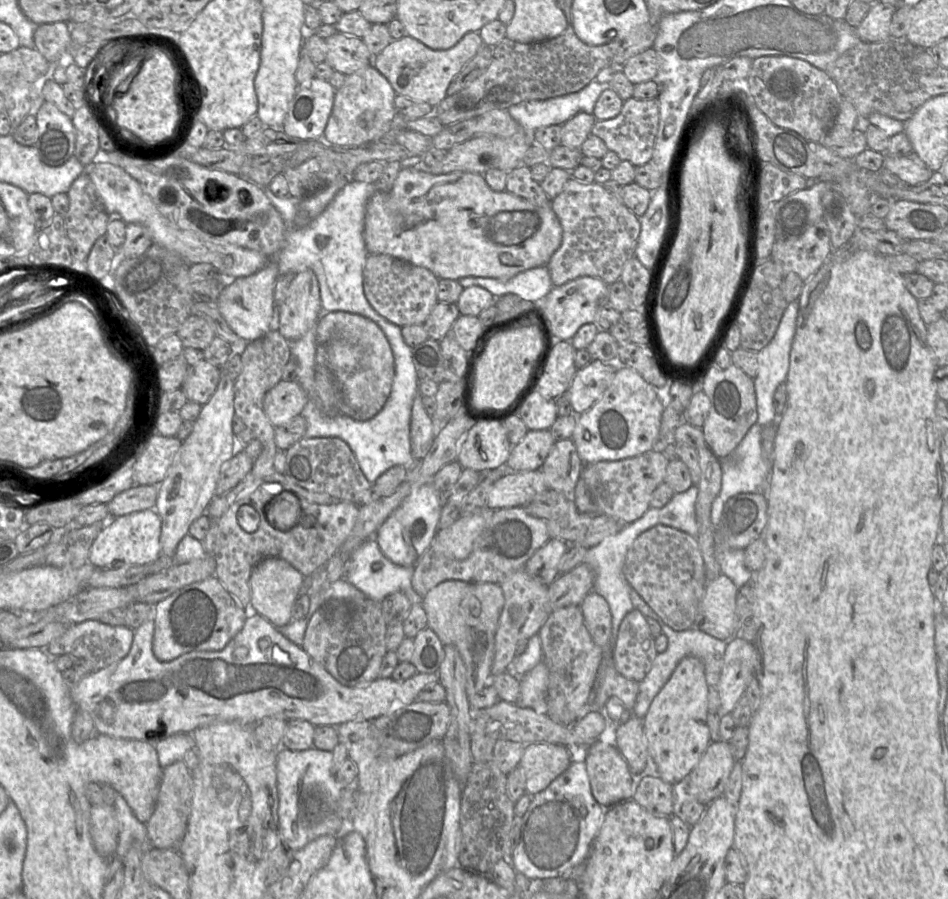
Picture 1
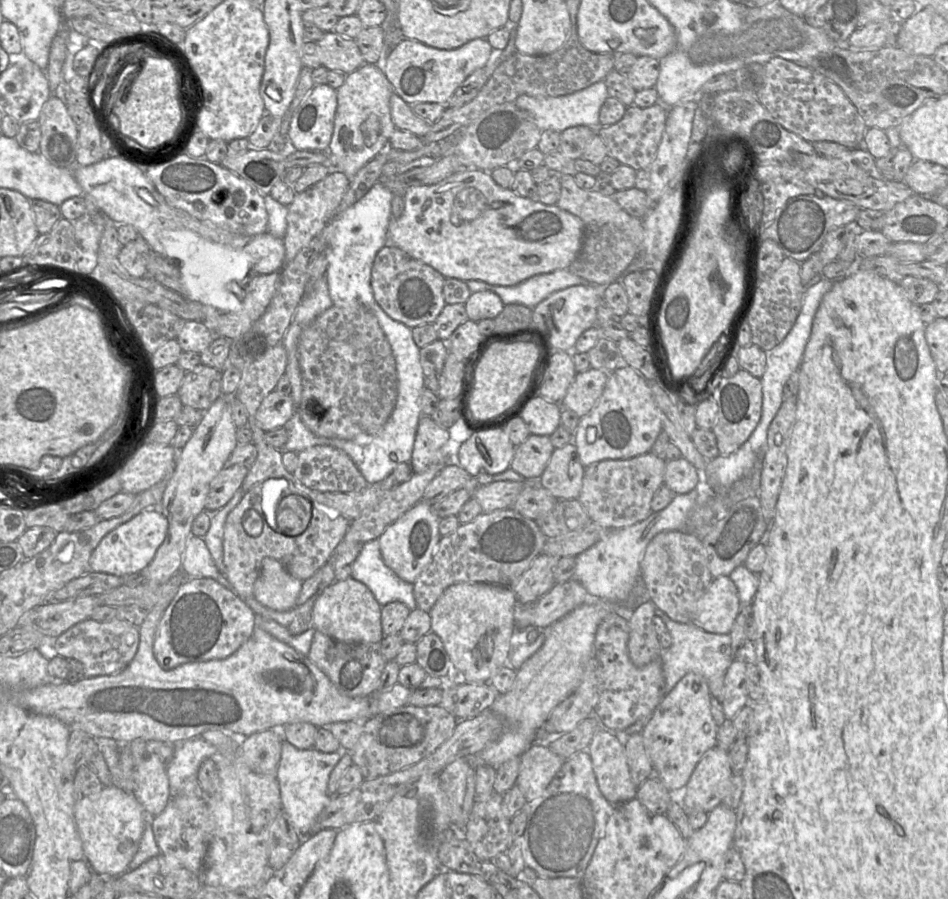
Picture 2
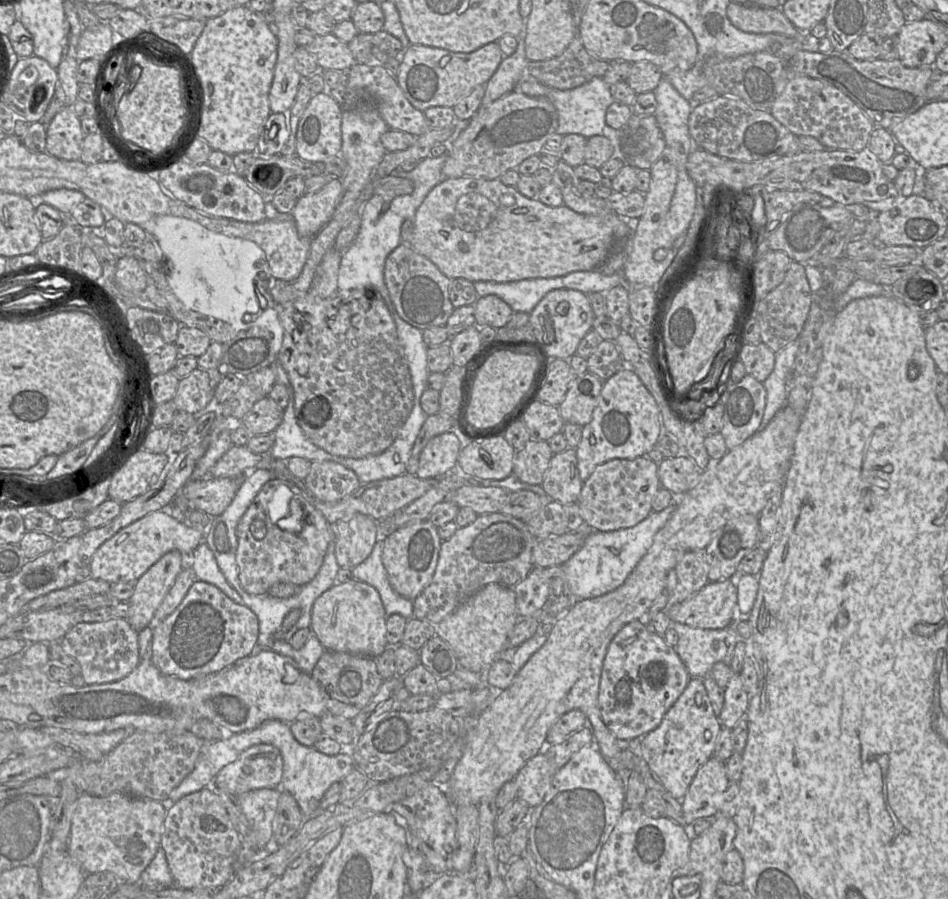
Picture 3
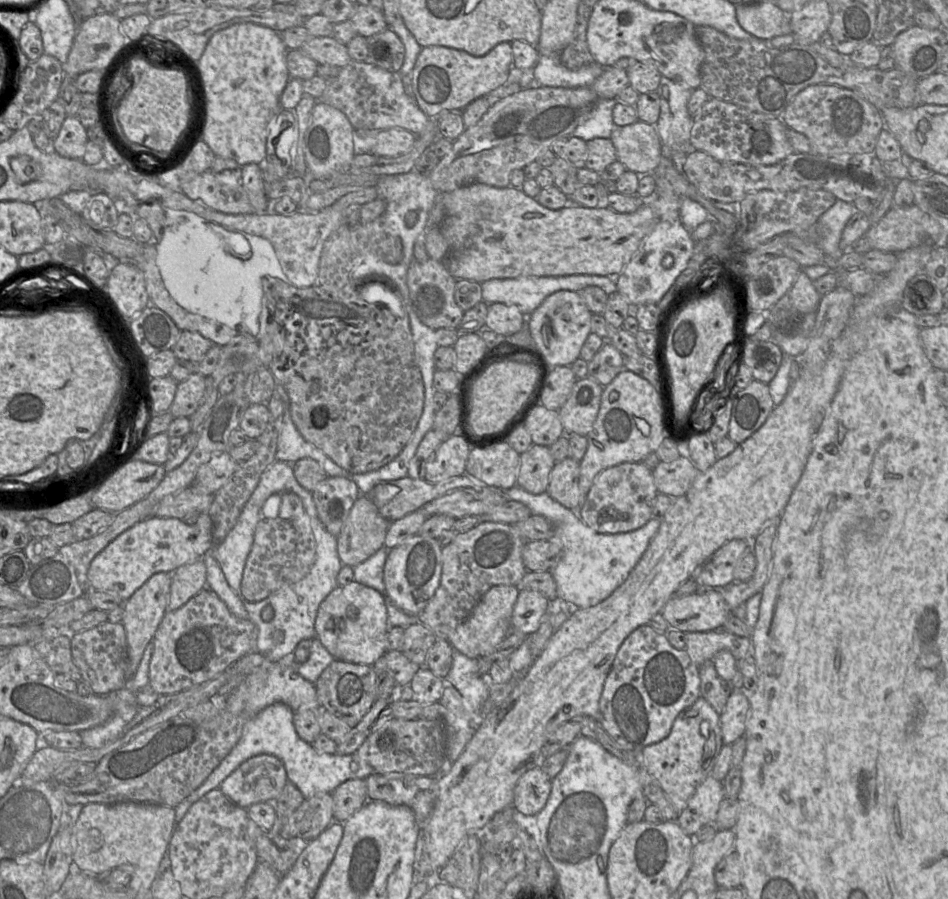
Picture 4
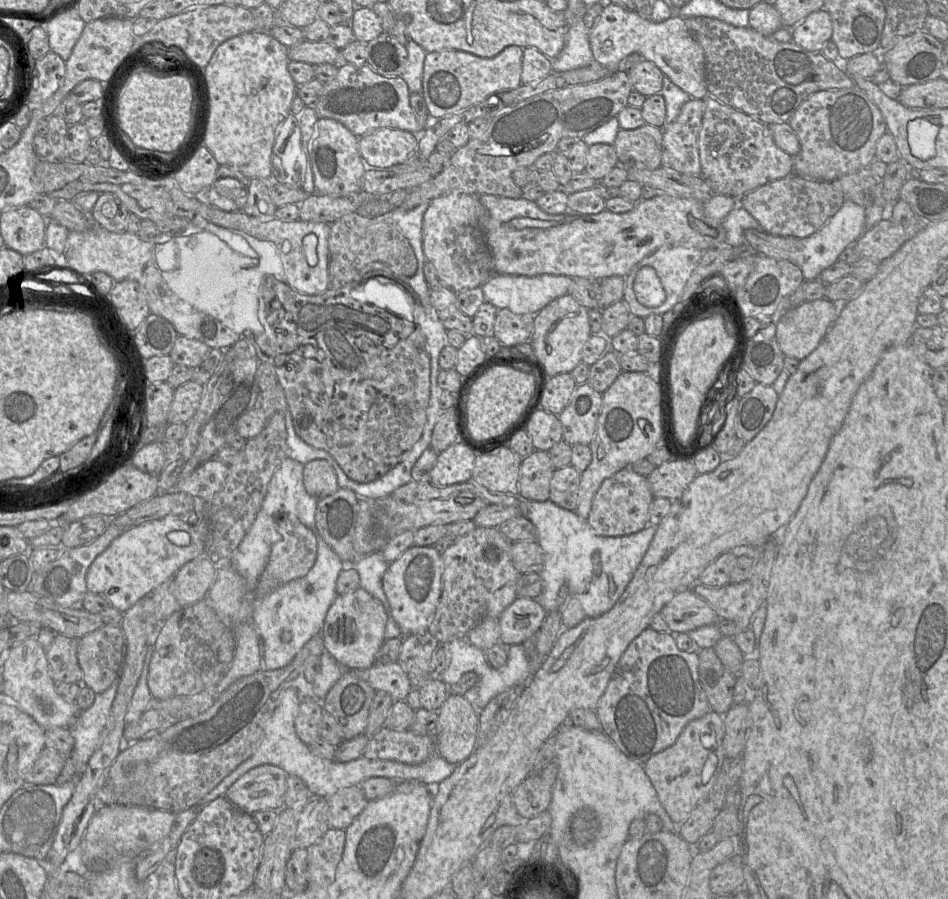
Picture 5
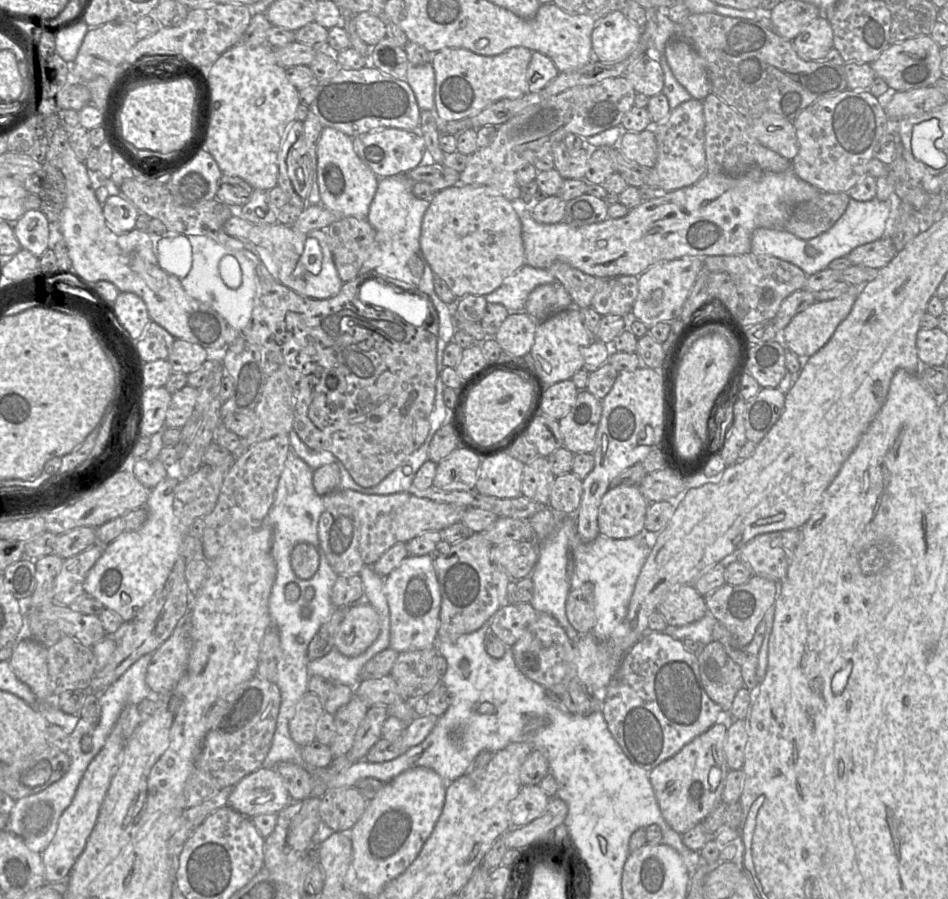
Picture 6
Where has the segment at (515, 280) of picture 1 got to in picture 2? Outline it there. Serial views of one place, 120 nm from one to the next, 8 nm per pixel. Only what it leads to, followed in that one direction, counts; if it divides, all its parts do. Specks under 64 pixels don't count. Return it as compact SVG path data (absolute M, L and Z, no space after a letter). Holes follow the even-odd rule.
M569 269L538 274L515 286L491 285L478 280L465 282L472 293L492 291L501 298L504 305L522 304L532 309L554 292L575 285L590 284L587 280L570 272Z

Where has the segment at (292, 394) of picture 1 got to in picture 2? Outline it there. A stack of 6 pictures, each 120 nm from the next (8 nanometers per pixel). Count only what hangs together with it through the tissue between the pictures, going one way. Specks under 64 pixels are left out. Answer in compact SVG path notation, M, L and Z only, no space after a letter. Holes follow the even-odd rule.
M276 390L269 393L261 402L256 412L256 423L264 431L285 427L294 412L294 404L290 395Z

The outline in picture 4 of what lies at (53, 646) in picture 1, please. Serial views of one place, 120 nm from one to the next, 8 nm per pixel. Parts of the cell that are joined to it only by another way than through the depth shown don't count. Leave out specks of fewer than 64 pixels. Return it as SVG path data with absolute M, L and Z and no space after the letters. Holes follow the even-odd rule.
M105 622L94 628L71 634L71 652L82 679L97 695L126 687L129 681L129 656L127 637L122 623Z

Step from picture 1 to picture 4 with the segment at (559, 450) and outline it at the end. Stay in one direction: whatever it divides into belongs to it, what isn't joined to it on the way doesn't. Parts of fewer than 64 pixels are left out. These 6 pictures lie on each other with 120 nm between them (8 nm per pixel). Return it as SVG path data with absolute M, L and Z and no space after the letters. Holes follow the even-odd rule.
M567 457L555 463L546 492L565 508L577 511L586 498L579 480L580 462Z

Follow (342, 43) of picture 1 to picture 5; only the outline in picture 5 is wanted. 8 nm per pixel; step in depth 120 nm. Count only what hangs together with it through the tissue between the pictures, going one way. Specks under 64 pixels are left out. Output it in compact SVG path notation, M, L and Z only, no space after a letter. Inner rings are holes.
M306 39L288 48L288 58L292 61L306 62L311 65L329 63L338 68L346 63L342 58L341 50L329 41L314 42Z

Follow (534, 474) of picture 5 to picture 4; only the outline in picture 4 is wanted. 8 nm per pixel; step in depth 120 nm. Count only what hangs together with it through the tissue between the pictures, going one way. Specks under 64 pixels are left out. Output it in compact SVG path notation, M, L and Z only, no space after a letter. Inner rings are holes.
M533 444L520 454L517 485L535 495L546 492L555 463L550 447Z

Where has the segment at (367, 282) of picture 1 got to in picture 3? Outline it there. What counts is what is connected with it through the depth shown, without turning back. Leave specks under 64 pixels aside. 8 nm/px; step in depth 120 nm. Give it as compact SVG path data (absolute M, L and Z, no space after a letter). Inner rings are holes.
M401 243L388 255L384 268L384 281L396 313L405 322L421 330L446 325L454 310L449 298L451 279L409 244Z

